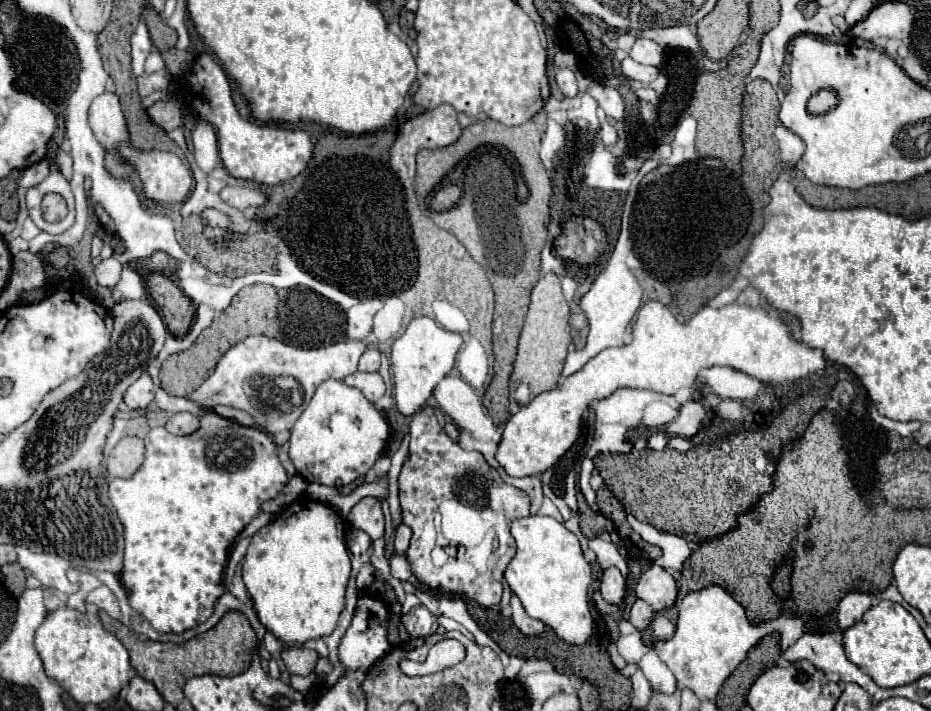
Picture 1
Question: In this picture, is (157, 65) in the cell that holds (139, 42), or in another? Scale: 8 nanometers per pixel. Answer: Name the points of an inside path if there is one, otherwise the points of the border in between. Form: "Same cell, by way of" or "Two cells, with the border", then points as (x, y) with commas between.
Two cells, with the border (144, 72), (146, 59), (154, 49)

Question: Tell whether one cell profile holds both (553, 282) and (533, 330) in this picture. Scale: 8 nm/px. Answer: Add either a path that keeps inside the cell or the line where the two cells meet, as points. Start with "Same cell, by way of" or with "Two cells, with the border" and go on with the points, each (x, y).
Same cell, by way of (551, 309)

